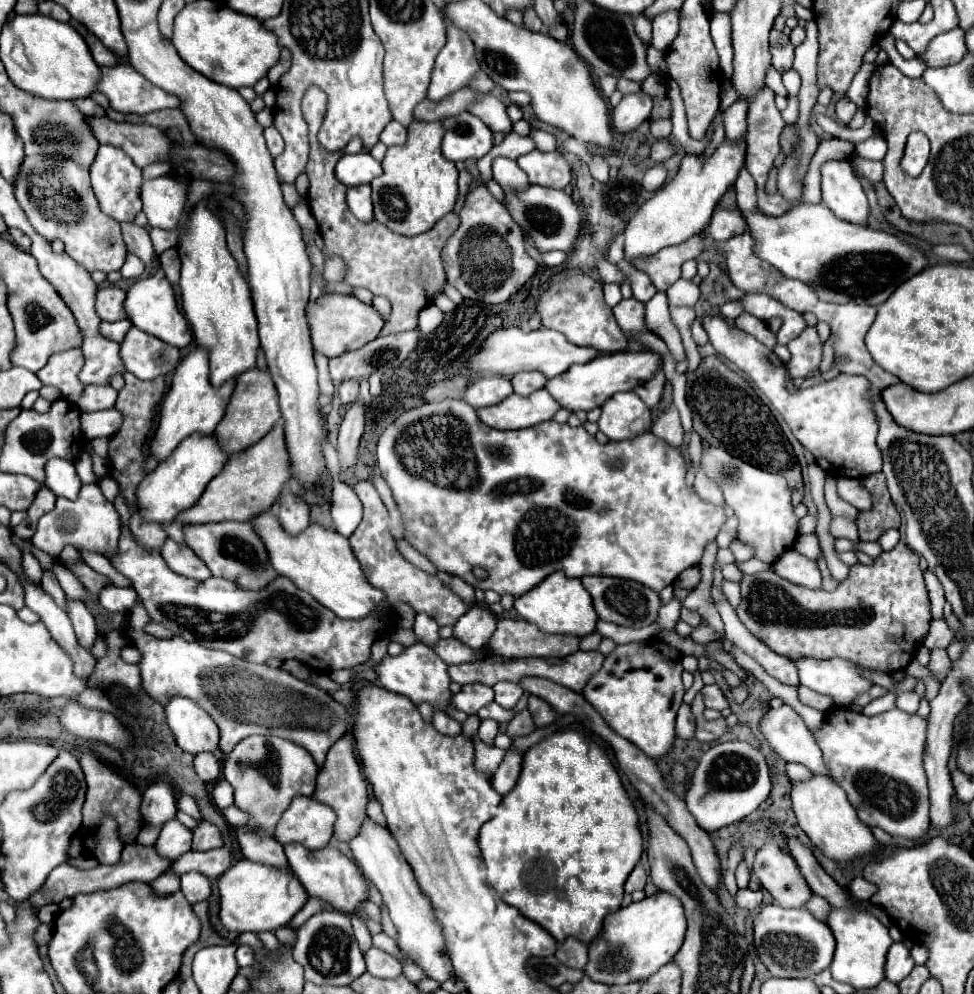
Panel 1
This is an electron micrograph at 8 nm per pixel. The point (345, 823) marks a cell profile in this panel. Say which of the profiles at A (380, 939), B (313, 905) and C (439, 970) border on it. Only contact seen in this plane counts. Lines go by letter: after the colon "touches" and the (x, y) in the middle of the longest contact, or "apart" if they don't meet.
A: apart
B: apart
C: touches (358, 829)

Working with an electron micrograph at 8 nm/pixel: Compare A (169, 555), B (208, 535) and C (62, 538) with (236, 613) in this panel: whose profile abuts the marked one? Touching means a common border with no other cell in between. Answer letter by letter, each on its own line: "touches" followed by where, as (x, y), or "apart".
A: touches (178, 573)
B: touches (242, 587)
C: touches (118, 542)

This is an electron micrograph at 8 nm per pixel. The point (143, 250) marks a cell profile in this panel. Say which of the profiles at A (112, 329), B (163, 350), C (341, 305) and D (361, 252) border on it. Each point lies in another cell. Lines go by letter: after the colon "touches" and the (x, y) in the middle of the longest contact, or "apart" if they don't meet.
A: apart
B: apart
C: apart
D: apart

